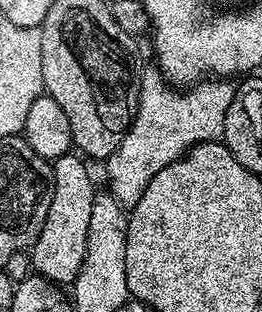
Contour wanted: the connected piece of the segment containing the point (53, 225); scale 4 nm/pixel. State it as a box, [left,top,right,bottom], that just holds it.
[30,153,98,285]

